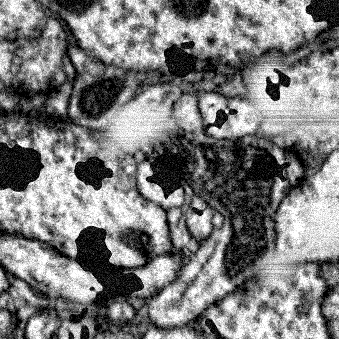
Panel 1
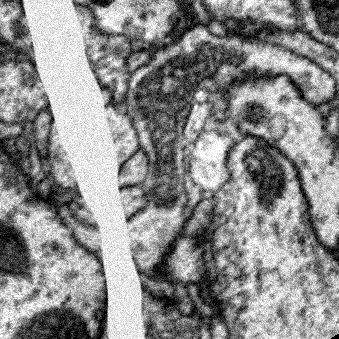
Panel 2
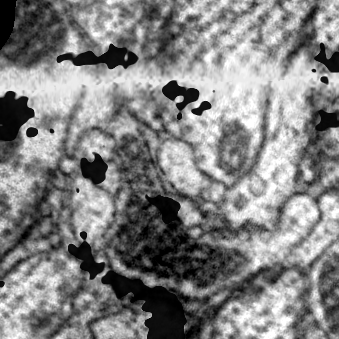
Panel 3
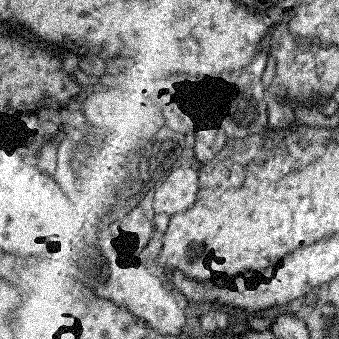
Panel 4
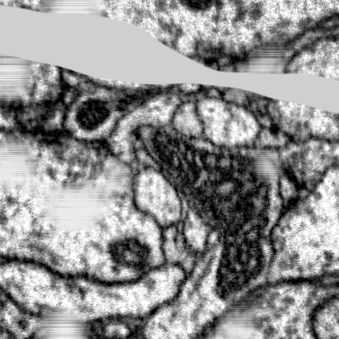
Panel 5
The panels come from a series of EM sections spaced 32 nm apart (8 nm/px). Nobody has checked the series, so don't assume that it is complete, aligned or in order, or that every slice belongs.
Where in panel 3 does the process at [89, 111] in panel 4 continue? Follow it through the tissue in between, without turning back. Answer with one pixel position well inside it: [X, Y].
[93, 209]

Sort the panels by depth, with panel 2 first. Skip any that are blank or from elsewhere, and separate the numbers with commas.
2, 3, 5, 1, 4

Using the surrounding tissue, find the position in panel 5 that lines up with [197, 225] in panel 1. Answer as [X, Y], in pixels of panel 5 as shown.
[192, 242]

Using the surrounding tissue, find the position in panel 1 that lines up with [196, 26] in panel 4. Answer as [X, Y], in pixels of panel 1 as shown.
[137, 18]

